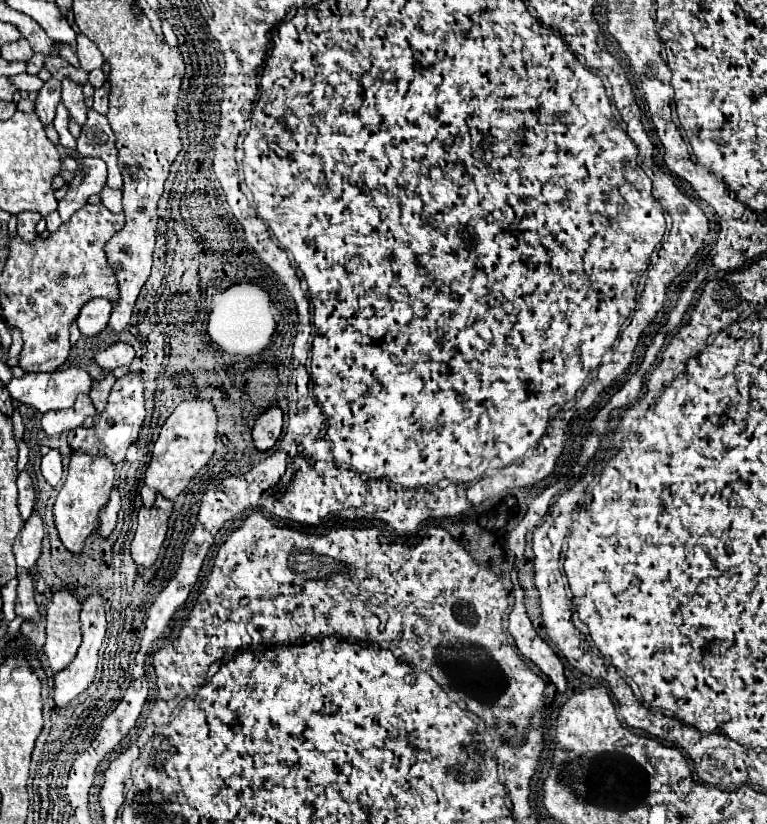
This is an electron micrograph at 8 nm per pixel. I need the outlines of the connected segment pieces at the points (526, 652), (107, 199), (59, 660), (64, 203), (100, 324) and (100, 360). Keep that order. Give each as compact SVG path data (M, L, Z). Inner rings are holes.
M515 584L513 596L515 596L515 606L509 614L509 634L513 636L519 652L525 658L529 658L531 662L535 662L539 666L539 670L549 676L549 680L557 686L559 692L565 692L567 682L563 676L563 664L561 664L559 656L555 654L555 650L533 628L533 624L527 616L525 604L523 604L523 590L519 584Z
M105 188L105 190L101 192L101 196L103 196L103 204L105 204L111 212L115 212L115 214L121 212L121 192L111 192L109 188Z
M67 590L55 592L49 600L47 642L43 650L49 660L51 672L59 672L67 668L77 654L77 648L81 644L79 612L81 612L81 604Z
M85 158L81 172L75 174L75 178L67 184L65 198L59 200L59 214L61 220L69 220L73 212L83 208L87 204L87 198L91 194L99 194L105 186L107 168L105 162L99 158Z
M107 298L89 300L77 316L77 326L79 326L81 334L83 336L97 336L105 328L109 314L111 314L111 302Z
M117 342L117 344L93 354L97 364L101 368L109 368L109 370L115 370L119 366L129 366L133 356L135 356L135 350L131 348L131 344L125 344L125 342Z

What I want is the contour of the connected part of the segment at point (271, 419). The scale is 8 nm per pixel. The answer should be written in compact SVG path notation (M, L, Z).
M279 406L267 408L253 426L253 442L257 450L269 450L281 436L281 426L283 426L283 414Z

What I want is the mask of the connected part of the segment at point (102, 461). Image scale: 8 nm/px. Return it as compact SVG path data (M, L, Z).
M73 452L71 456L67 480L57 494L53 514L55 514L55 526L59 530L59 538L63 546L73 554L79 554L87 536L99 528L99 510L107 504L109 492L115 484L113 468L115 468L113 462L107 458L93 458L83 452Z

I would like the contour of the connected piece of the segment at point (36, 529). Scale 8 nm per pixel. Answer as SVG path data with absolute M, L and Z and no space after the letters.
M37 512L31 514L31 518L25 522L23 530L19 532L15 544L13 544L13 554L15 562L23 570L31 570L41 554L41 538L43 538L43 520Z

